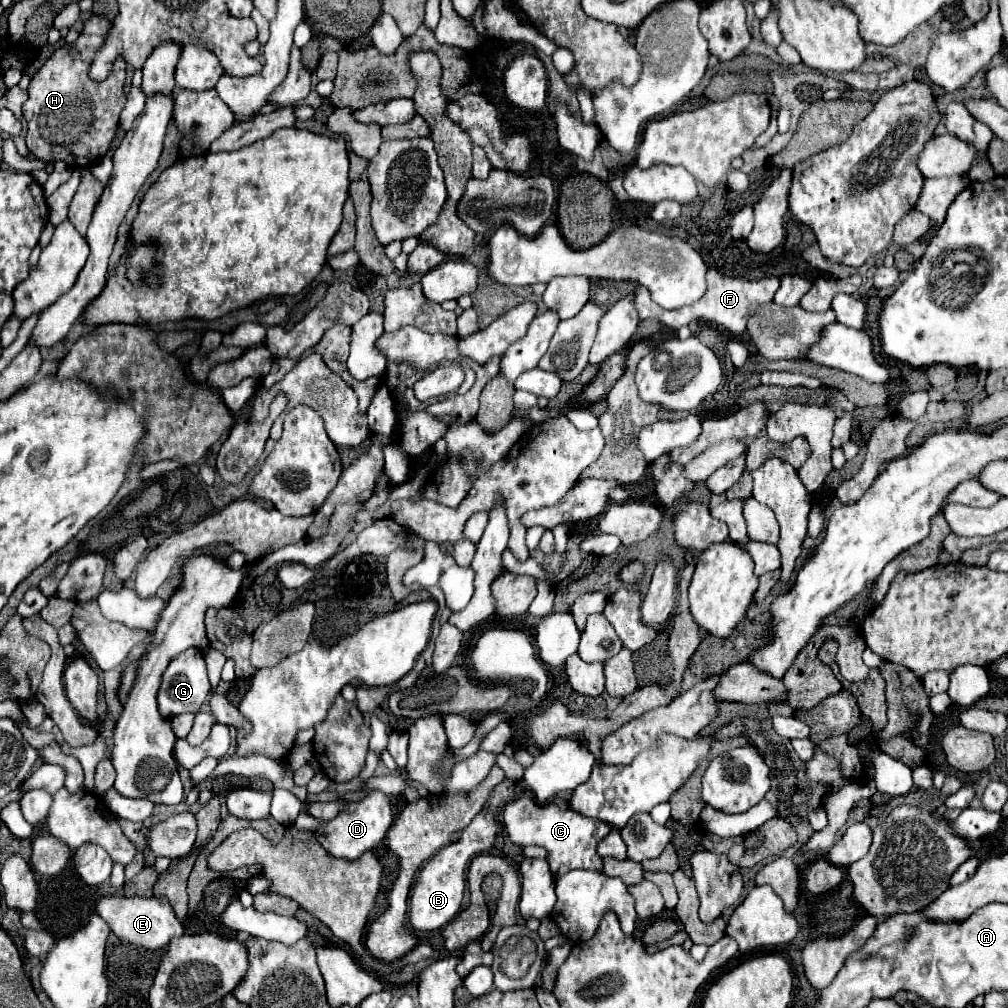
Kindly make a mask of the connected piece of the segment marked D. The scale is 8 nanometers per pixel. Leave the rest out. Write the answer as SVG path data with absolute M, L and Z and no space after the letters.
M372 791L364 801L350 803L348 809L344 809L336 819L326 821L324 827L316 831L316 839L332 857L356 861L362 857L362 853L372 851L376 845L380 845L392 823L394 823L394 813L390 799L382 791Z

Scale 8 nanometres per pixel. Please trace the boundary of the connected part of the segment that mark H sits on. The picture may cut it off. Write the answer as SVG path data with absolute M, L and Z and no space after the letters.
M92 15L82 29L82 35L72 45L62 45L52 53L44 67L32 77L28 87L28 101L22 107L28 123L26 145L36 159L58 161L64 159L70 167L84 167L98 161L108 151L108 145L116 133L120 111L124 109L124 73L126 63L122 57L114 61L114 67L106 81L94 83L88 75L96 51L108 39L110 21Z

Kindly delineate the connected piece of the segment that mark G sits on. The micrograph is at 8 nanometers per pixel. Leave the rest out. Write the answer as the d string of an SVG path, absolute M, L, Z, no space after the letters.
M188 649L168 665L158 693L158 709L166 719L172 719L180 713L196 713L200 705L206 701L208 693L210 693L210 681L206 675L206 663L204 663L202 651Z

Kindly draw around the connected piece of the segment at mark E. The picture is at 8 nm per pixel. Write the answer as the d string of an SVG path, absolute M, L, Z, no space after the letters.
M108 895L96 903L98 915L110 925L112 933L130 945L144 947L148 951L158 951L170 943L172 937L184 935L184 927L170 909L166 899L142 899L142 897L122 897L122 895Z

